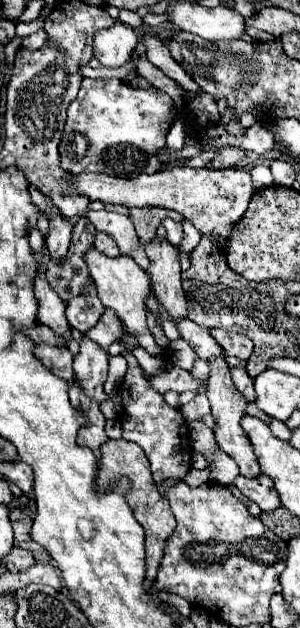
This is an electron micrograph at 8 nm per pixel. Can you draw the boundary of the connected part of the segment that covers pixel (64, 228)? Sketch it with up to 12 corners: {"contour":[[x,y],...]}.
{"contour":[[61,214],[49,218],[49,256],[65,260],[71,224]]}

